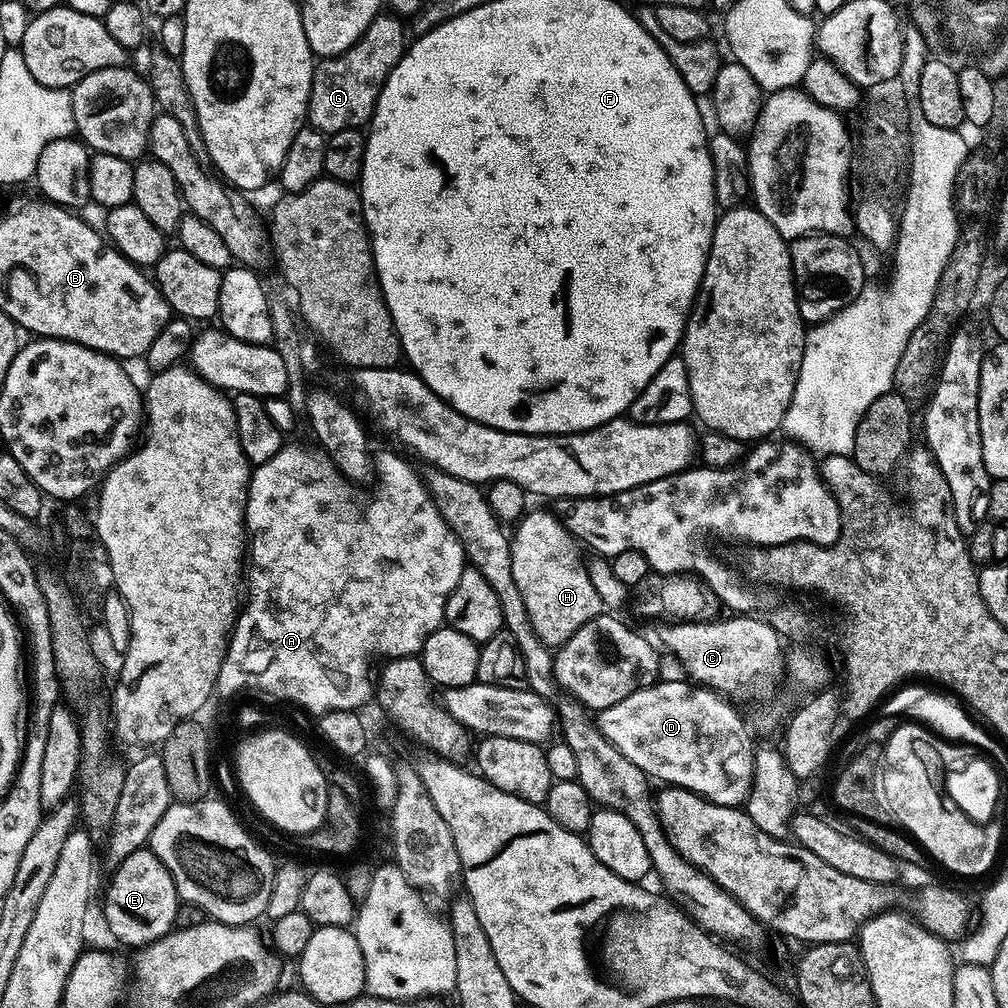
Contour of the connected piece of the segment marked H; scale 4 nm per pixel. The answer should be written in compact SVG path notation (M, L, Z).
M525 511L511 533L512 569L514 582L518 582L518 591L522 594L522 602L526 602L526 614L530 614L532 629L538 634L543 644L559 646L565 644L576 630L579 630L602 612L598 598L598 590L588 573L589 565L584 564L584 552L579 540L573 536L567 523L560 520L552 512Z

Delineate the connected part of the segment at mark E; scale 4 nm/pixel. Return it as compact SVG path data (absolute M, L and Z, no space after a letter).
M147 847L138 848L134 854L119 861L115 868L116 873L104 896L104 920L113 938L129 944L132 950L139 950L173 931L178 920L176 911L182 908L182 901L176 895L174 882L160 859Z

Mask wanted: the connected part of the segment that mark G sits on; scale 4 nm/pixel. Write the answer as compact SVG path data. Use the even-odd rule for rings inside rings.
M381 11L366 26L362 38L337 56L321 59L312 69L312 89L308 99L307 123L319 132L331 134L347 128L363 129L371 121L378 94L394 66L406 51L406 24L399 15Z

